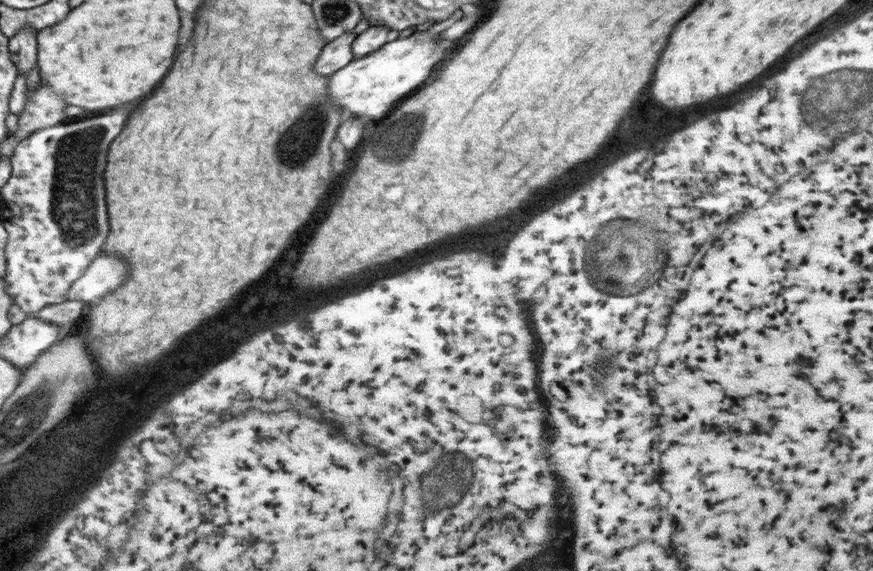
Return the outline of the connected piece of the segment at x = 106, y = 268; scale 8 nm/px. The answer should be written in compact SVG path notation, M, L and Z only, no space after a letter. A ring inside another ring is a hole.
M100 254L100 258L95 260L88 272L72 286L68 301L84 301L91 305L94 300L116 290L116 286L126 280L128 268L130 266L124 260Z

